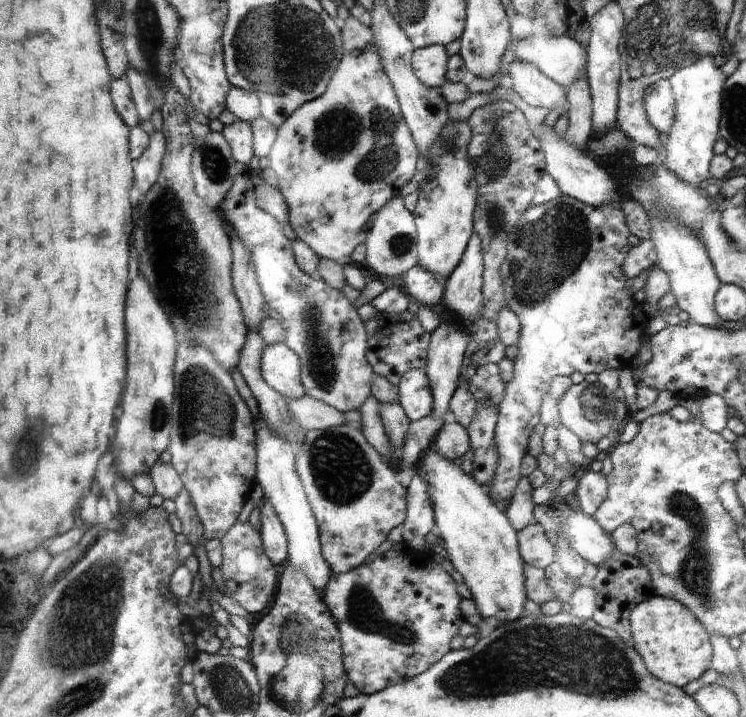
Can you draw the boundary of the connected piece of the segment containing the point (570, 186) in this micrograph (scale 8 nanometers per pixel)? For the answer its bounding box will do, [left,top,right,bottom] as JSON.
[536,122,620,206]

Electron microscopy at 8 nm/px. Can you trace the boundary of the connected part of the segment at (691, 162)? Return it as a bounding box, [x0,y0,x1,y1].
[660,55,726,188]

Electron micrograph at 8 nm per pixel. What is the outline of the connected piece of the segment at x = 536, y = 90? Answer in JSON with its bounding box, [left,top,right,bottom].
[508,59,567,115]

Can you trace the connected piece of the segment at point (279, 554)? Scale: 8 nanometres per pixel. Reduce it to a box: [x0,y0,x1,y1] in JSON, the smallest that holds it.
[260,506,288,567]

